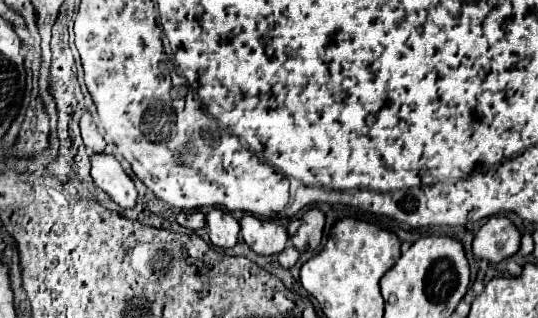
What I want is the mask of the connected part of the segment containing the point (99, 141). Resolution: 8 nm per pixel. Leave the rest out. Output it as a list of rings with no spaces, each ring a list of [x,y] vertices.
[[[85,111],[83,117],[81,117],[81,137],[85,141],[85,147],[89,149],[89,153],[103,153],[107,143],[105,139],[101,137],[101,133],[97,131],[95,123],[91,121],[91,115]]]

